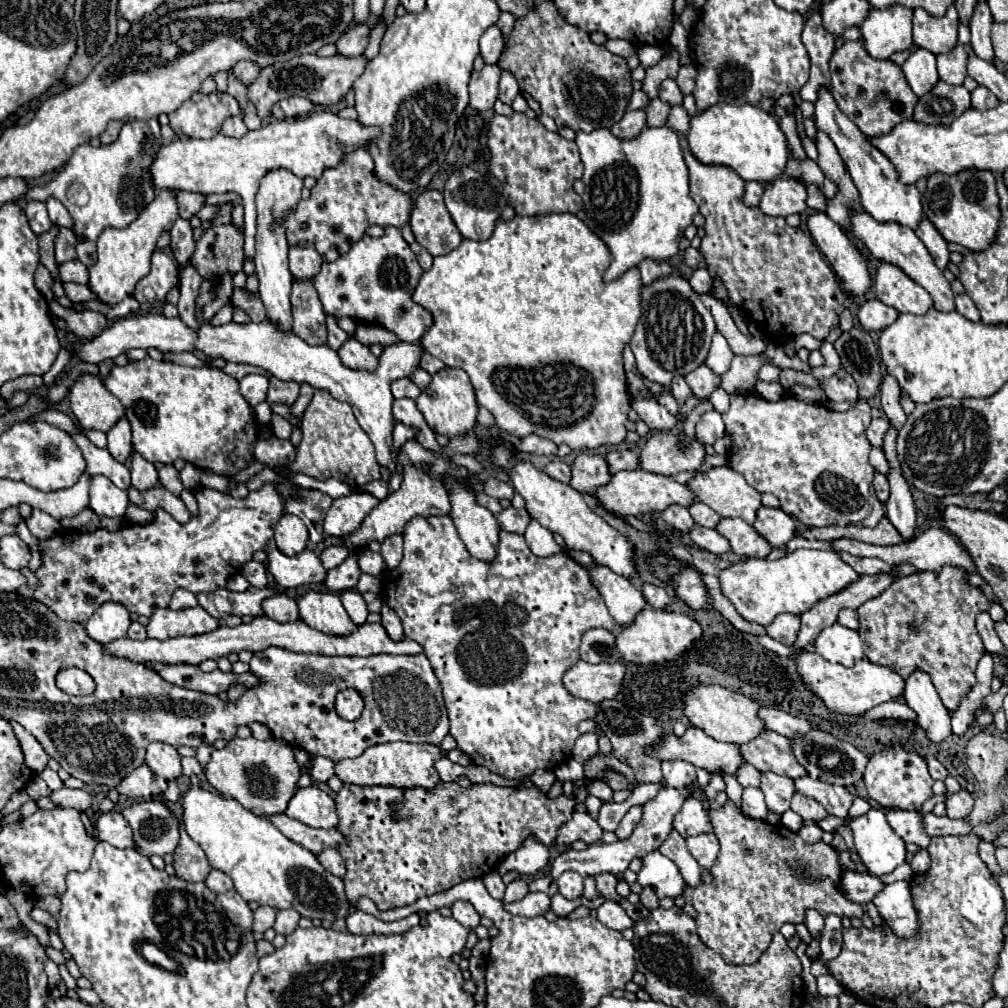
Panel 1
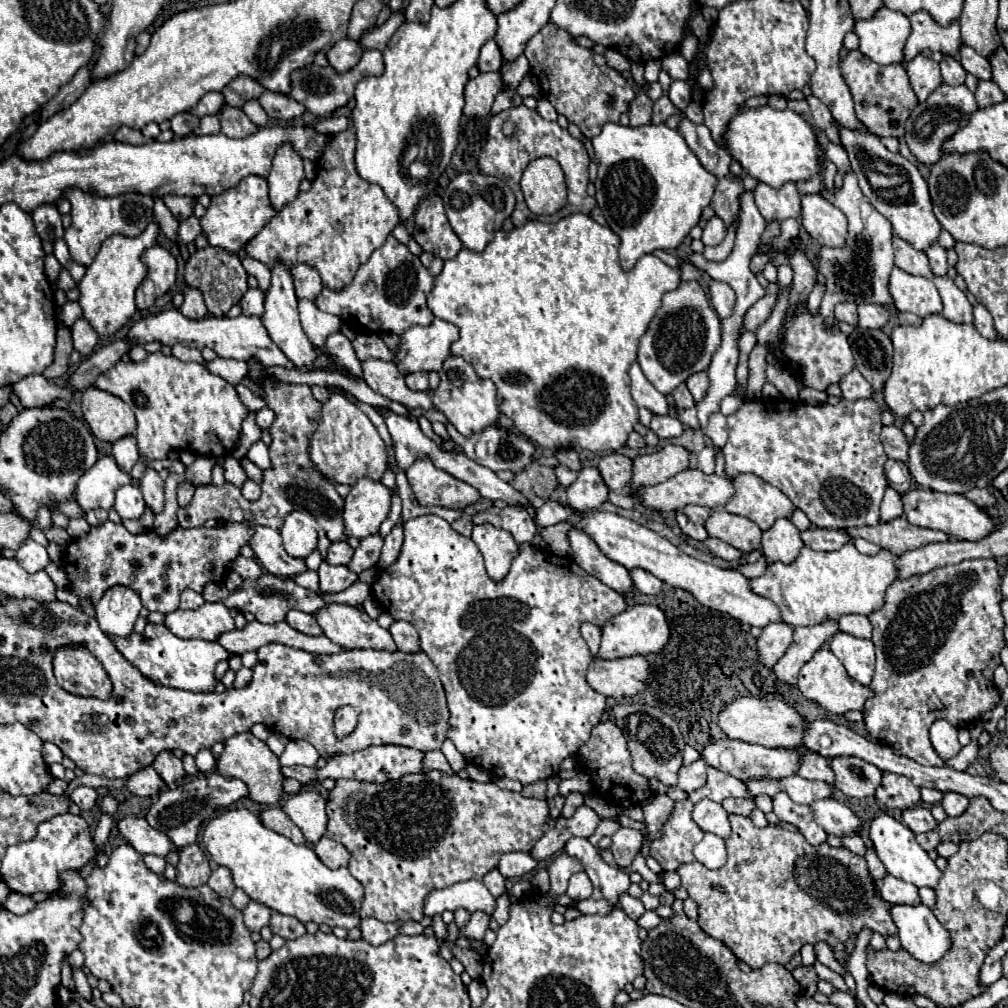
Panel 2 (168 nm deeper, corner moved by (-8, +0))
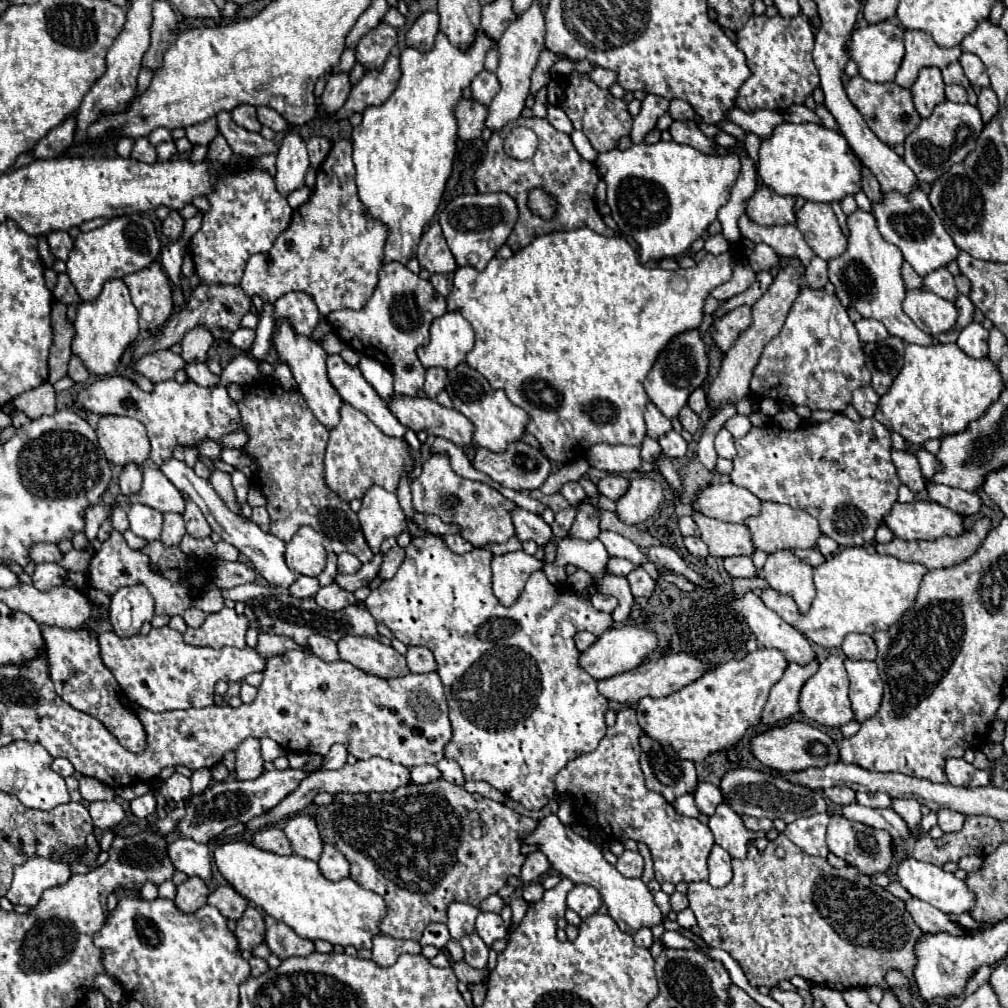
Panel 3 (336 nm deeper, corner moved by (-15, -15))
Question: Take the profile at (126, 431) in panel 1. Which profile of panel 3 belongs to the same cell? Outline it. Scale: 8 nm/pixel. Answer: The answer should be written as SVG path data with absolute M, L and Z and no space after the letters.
M127 463L119 475L119 487L125 495L137 493L143 483L143 471L137 463Z

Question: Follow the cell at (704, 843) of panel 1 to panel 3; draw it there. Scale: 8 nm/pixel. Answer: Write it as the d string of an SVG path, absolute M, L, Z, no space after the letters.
M715 845L709 855L709 883L713 887L725 887L731 881L731 857L725 849Z

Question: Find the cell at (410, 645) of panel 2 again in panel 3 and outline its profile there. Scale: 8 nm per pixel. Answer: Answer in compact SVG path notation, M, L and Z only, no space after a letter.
M415 645L407 647L405 659L407 659L407 667L411 673L429 673L437 669L433 653L427 647L415 647Z

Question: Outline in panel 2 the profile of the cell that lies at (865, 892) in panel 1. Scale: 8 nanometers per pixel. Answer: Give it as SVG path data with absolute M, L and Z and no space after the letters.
M890 874L880 882L880 894L884 900L888 900L892 904L908 904L908 906L922 904L920 896L918 896L918 888L914 884L908 884Z

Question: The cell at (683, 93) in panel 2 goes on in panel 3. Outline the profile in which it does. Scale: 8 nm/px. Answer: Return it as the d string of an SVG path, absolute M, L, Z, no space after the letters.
M673 99L673 101L671 101L671 107L669 107L669 115L671 115L675 121L689 121L689 119L695 117L695 111L693 111L693 107L691 107L687 101Z

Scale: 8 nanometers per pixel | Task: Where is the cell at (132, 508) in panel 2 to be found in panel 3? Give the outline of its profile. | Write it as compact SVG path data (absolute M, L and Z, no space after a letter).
M133 503L127 509L127 517L131 523L131 531L137 537L143 537L147 541L159 539L161 533L161 523L163 523L163 513L155 511L143 503Z

